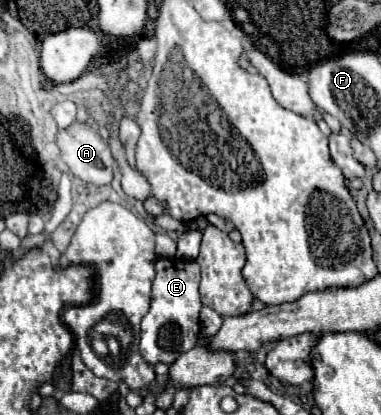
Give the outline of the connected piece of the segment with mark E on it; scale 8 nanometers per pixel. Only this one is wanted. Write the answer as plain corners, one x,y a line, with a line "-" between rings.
159,258
155,264
157,276
153,282
151,310
141,320
141,356
149,364
173,364
177,356
189,352
199,340
199,280
201,270
197,262
187,262
179,258

